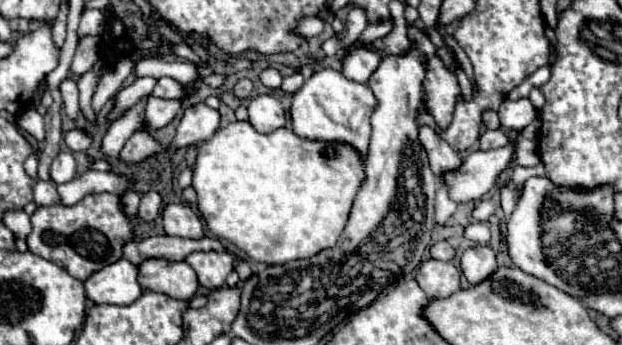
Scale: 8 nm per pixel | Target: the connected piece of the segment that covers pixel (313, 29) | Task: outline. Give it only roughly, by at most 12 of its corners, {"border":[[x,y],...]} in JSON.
{"border":[[320,16],[308,17],[296,27],[304,37],[322,33],[325,23]]}

